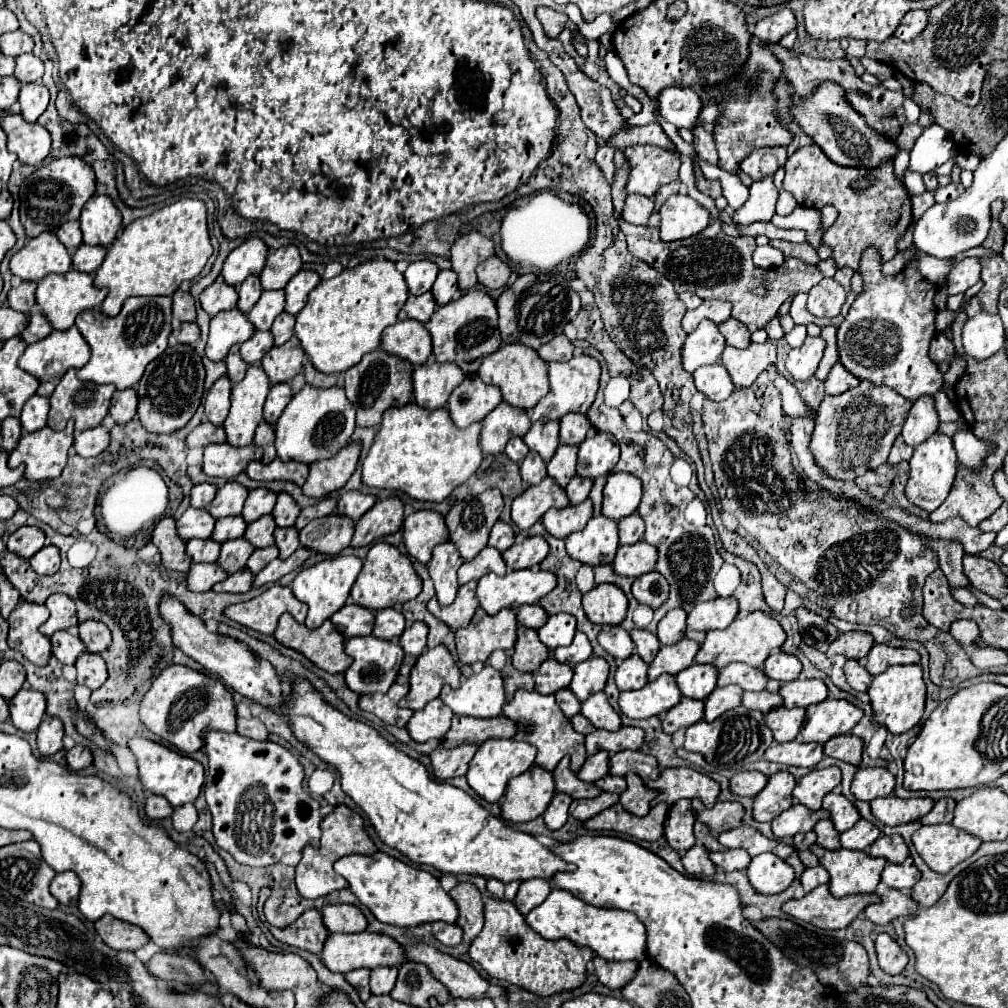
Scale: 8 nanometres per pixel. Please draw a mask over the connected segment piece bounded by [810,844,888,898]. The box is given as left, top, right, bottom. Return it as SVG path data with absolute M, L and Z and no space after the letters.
M812 844L810 850L820 858L820 864L830 874L830 892L836 898L876 892L886 858L872 858L866 852L852 850L824 850L820 844Z

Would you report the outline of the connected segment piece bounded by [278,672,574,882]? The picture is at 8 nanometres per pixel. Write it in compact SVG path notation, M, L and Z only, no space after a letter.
M288 674L290 692L282 696L278 714L288 720L294 736L320 760L340 772L342 790L364 810L380 840L416 864L430 864L440 872L480 874L502 882L552 878L558 870L574 870L534 836L520 834L494 818L462 788L430 780L422 762L406 756L368 724L356 722L332 706L314 684Z

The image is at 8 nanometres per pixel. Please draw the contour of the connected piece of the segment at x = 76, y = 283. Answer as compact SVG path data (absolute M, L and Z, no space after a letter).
M70 270L66 274L48 274L38 282L38 290L36 290L36 302L40 304L44 316L50 320L54 330L68 330L80 312L100 306L104 298L106 298L106 290L96 288L94 278L90 274L76 270Z

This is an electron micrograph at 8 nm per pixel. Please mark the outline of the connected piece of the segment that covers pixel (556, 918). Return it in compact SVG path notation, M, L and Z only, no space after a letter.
M554 888L550 896L536 906L528 916L526 922L530 928L534 928L542 938L558 940L558 938L570 938L572 942L580 946L592 948L598 956L606 960L642 960L644 942L648 940L646 926L632 914L616 908L598 908L592 904L586 904L584 900L572 896L566 890Z

